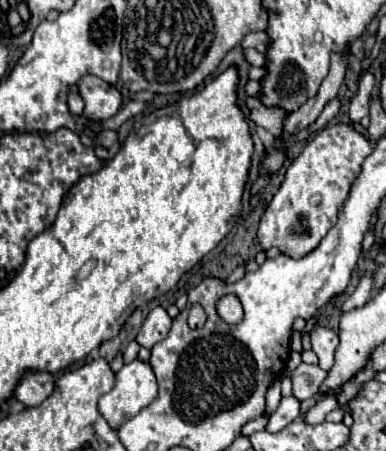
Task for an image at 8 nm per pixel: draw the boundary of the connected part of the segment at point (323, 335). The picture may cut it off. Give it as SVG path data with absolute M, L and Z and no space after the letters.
M316 326L314 332L310 334L310 340L312 340L312 350L318 356L318 366L328 372L334 366L334 352L340 344L338 334L332 332L330 328Z

